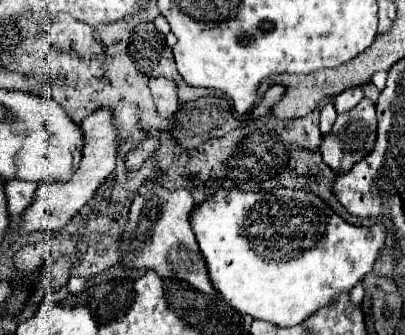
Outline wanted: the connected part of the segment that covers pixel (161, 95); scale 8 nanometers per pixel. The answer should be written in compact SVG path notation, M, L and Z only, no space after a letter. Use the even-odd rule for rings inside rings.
M153 78L149 82L149 90L153 94L159 116L171 118L177 112L177 108L181 106L179 100L177 100L177 94L175 94L173 82L169 82L167 78Z

